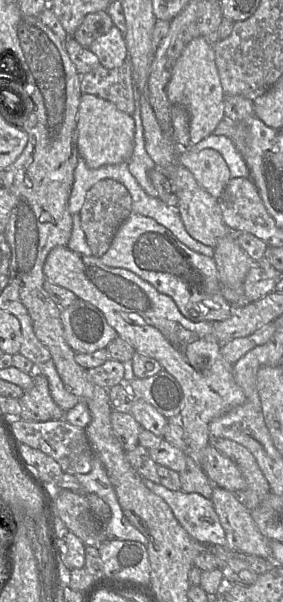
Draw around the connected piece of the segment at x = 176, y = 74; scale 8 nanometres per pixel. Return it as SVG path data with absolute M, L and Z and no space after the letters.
M202 37L194 38L187 44L171 70L166 93L172 105L184 106L189 112L191 145L198 144L214 133L225 118L225 94L216 67L213 45Z

